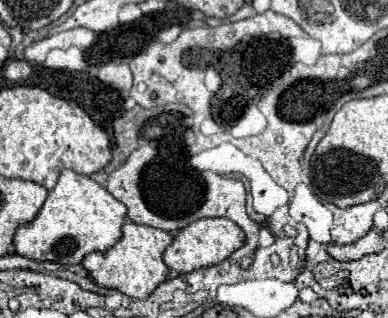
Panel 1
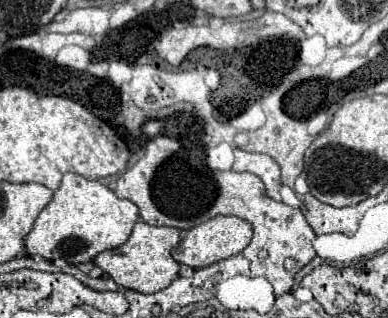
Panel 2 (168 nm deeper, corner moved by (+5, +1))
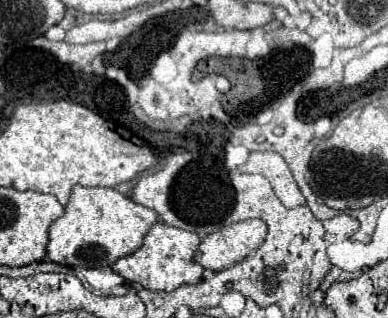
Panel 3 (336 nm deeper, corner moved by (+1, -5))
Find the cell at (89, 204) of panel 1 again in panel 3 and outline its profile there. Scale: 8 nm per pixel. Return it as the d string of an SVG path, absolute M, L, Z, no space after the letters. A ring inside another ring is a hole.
M75 186L65 206L65 214L51 224L47 256L71 268L103 268L141 248L145 234L159 222L159 214L151 208L135 204L115 188Z

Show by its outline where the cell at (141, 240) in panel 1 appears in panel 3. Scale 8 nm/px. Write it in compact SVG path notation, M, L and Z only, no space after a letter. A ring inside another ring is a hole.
M159 222L149 230L149 234L145 236L143 246L137 252L133 252L133 254L129 254L125 258L119 258L113 264L113 270L117 274L121 274L123 278L127 278L129 282L141 284L143 288L173 292L181 284L197 284L203 278L205 268L199 266L193 260L193 254L197 250L199 242L201 240L199 240L199 236L195 232L181 230L181 228Z

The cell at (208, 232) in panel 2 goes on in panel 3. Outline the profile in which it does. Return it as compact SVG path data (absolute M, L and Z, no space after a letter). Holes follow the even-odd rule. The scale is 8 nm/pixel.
M259 218L225 226L201 240L199 250L195 252L195 262L215 272L225 270L257 250L265 236L267 224Z

